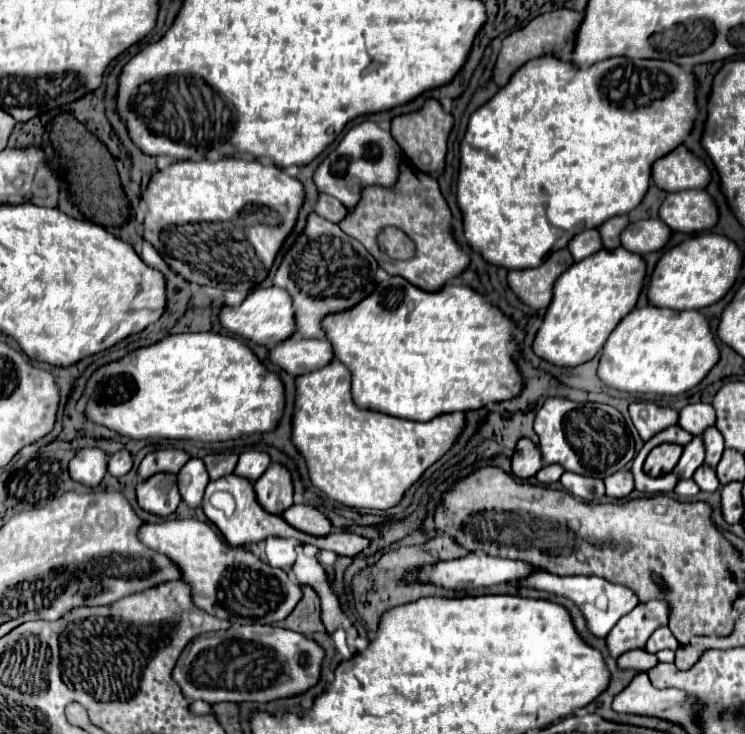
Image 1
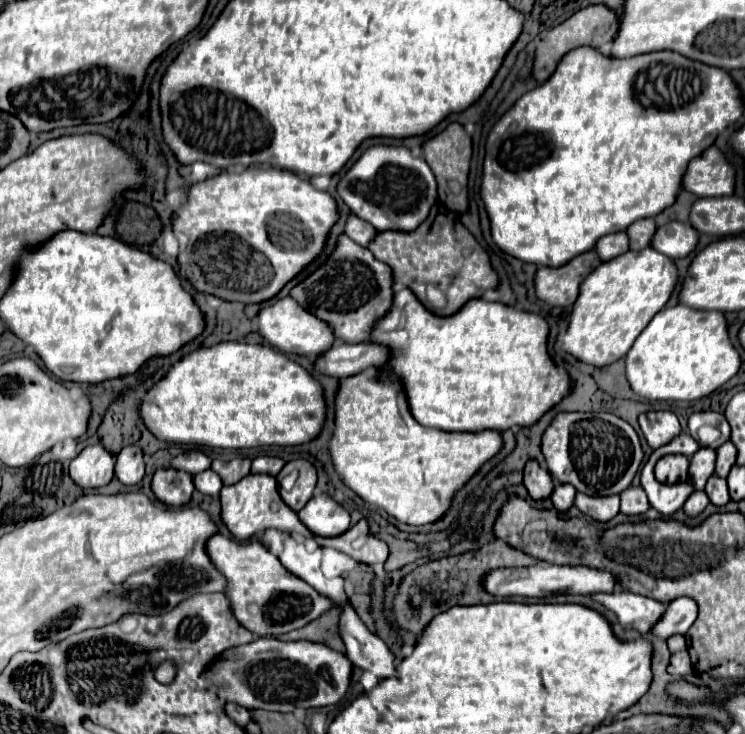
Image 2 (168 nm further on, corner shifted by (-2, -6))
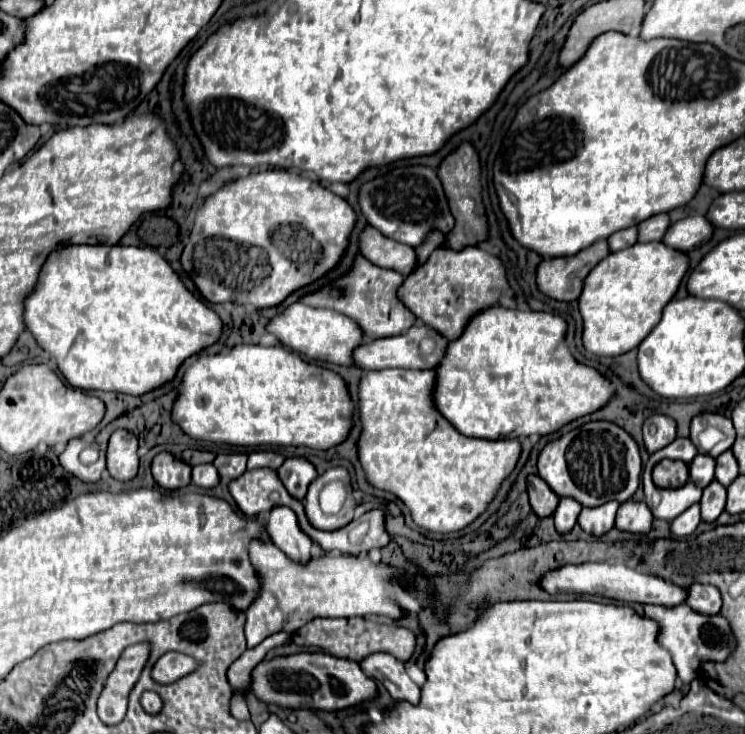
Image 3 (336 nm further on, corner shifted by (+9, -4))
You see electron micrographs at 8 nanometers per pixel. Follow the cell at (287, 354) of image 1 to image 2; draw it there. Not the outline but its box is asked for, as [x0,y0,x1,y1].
[312,342,388,378]

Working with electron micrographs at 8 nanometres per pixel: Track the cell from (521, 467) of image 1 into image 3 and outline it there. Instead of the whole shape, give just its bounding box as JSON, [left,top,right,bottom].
[527,476,559,518]

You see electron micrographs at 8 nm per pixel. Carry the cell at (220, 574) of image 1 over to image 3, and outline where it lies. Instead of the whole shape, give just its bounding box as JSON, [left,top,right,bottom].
[245,542,405,648]

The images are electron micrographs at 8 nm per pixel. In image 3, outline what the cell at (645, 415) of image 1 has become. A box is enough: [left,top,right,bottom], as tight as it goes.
[643,416,675,454]

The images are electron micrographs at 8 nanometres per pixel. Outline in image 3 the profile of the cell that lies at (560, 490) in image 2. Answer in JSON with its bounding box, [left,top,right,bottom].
[555,498,583,534]

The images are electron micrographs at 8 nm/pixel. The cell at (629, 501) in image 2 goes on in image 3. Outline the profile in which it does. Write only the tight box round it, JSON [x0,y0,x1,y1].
[615,502,653,534]

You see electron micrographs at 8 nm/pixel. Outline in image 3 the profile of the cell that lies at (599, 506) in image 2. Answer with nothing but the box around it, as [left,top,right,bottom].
[579,502,619,536]

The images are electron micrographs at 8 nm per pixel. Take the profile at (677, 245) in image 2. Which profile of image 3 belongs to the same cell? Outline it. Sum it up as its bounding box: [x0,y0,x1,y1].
[663,216,713,252]

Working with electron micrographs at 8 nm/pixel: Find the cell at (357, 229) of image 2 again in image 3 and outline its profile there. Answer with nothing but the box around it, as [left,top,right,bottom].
[361,226,417,276]

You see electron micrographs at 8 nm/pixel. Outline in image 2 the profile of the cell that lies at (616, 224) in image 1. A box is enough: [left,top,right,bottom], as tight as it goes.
[626,218,656,250]

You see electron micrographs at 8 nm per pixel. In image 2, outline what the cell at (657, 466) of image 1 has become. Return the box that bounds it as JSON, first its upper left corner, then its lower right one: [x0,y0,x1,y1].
[654,454,688,484]

